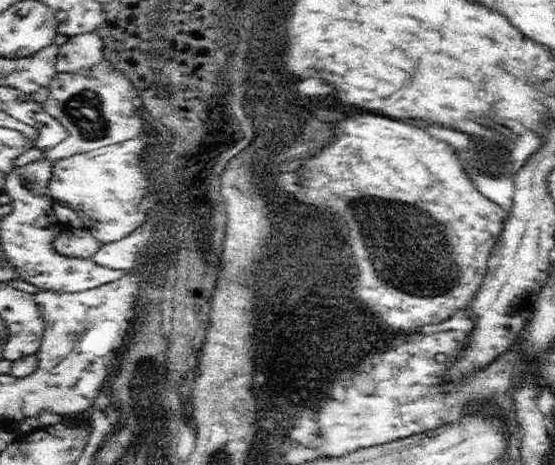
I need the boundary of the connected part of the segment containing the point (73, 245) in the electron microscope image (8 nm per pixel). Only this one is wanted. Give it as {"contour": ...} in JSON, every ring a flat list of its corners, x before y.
{"contour":[[63,227,63,233,59,239,55,239,55,247,61,255,69,257,81,257,81,259,93,259,101,249,103,241,99,241,91,231,77,229,77,227]]}

